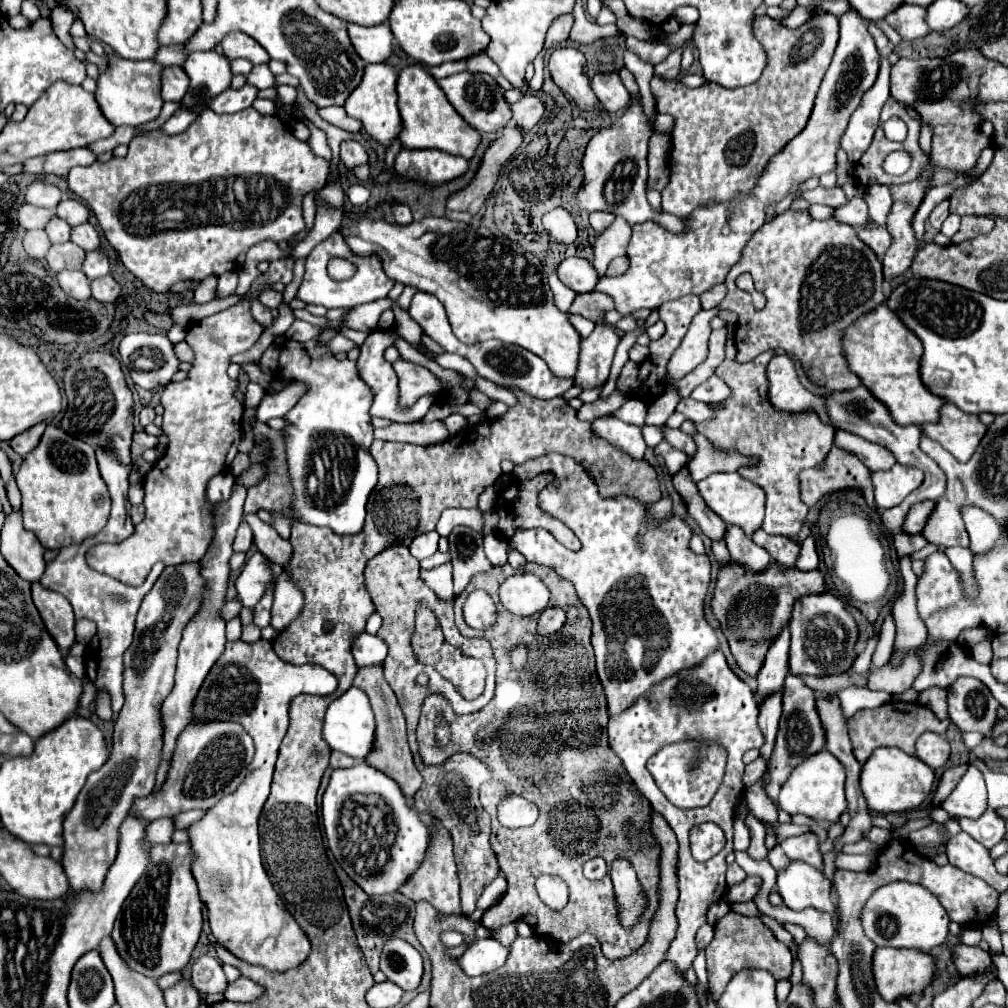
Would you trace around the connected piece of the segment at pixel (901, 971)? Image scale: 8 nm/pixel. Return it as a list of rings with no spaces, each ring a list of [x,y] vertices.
[[[878,948],[874,954],[874,978],[878,992],[884,1000],[898,1000],[904,994],[914,996],[924,992],[936,976],[936,958],[922,950],[892,950],[892,948]]]

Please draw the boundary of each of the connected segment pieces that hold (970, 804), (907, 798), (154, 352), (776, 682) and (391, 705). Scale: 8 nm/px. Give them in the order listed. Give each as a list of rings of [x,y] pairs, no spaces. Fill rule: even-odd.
[[[968,770],[941,804],[949,814],[973,820],[978,820],[986,812],[986,806],[986,784],[980,770]]]
[[[878,748],[872,752],[868,762],[862,766],[860,786],[868,802],[868,808],[872,808],[874,812],[878,814],[910,812],[910,810],[916,810],[930,796],[932,786],[934,786],[934,770],[928,764],[920,762],[920,758],[910,756],[902,750]],[[886,806],[898,806],[898,808],[890,810]]]
[[[126,334],[120,342],[120,356],[134,384],[146,390],[166,386],[180,364],[166,334]],[[150,356],[160,356],[160,360],[150,360]]]
[[[784,628],[770,646],[766,662],[758,674],[758,692],[756,692],[758,704],[764,702],[764,694],[776,694],[776,690],[782,690],[784,678],[788,676],[788,648],[790,648],[790,634],[788,628]]]
[[[368,666],[368,668],[358,668],[354,686],[358,686],[360,690],[364,690],[370,698],[372,710],[376,714],[376,742],[374,742],[374,752],[366,758],[366,762],[378,770],[384,770],[386,776],[390,776],[392,780],[398,782],[398,786],[402,788],[406,798],[414,798],[414,794],[418,792],[420,784],[422,784],[422,776],[416,770],[414,762],[412,762],[412,754],[406,742],[406,722],[404,722],[404,714],[396,702],[396,696],[390,688],[390,684],[386,682],[384,674],[382,674],[382,666]]]

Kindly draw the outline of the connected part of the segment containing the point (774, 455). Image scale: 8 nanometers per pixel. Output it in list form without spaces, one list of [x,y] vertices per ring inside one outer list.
[[[768,350],[752,362],[724,360],[716,368],[716,376],[732,388],[732,396],[722,402],[726,408],[716,412],[714,420],[698,424],[698,432],[704,432],[720,448],[734,448],[744,456],[758,458],[756,466],[742,466],[738,474],[756,482],[768,496],[762,528],[768,534],[792,538],[800,532],[808,514],[808,508],[800,500],[798,472],[824,464],[836,430],[828,424],[822,424],[816,414],[790,414],[770,404],[766,366],[772,356],[772,350]]]

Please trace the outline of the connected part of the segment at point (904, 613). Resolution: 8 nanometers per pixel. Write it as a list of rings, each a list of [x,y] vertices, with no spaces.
[[[910,556],[900,558],[900,572],[904,578],[904,592],[898,596],[892,608],[894,624],[896,624],[896,640],[894,640],[894,652],[892,652],[892,666],[900,666],[904,662],[904,656],[926,642],[928,628],[924,626],[924,620],[918,614],[916,608],[916,584],[918,578],[912,570]]]

